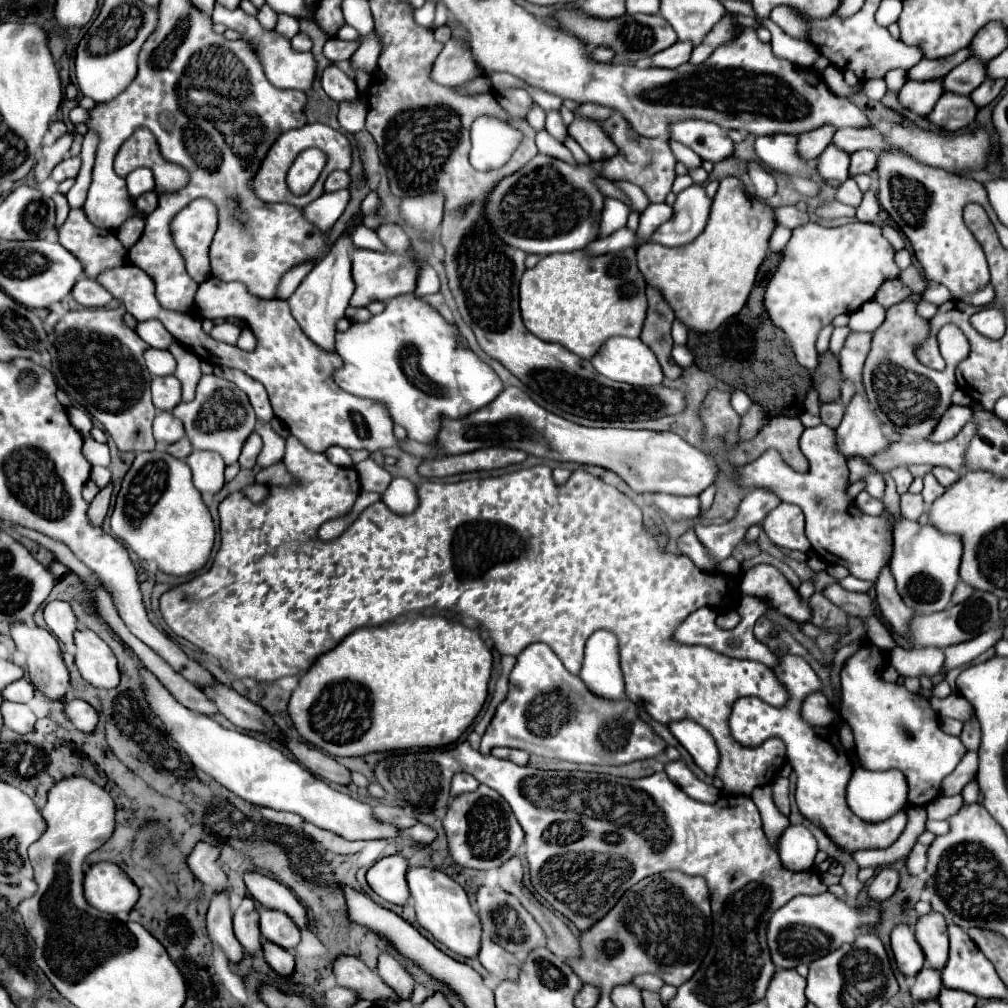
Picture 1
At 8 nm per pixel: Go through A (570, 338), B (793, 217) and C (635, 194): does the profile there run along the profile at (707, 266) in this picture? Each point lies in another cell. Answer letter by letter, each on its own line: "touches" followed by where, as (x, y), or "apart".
A: touches (637, 267)
B: touches (774, 217)
C: apart

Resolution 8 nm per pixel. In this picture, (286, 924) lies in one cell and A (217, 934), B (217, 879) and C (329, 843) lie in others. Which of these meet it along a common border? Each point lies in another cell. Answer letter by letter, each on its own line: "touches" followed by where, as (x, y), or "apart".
A: apart
B: apart
C: apart

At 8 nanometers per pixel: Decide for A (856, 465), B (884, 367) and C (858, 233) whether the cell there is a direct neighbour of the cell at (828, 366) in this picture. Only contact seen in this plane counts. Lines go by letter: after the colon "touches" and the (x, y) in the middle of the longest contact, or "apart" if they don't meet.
A: apart
B: apart
C: touches (818, 363)

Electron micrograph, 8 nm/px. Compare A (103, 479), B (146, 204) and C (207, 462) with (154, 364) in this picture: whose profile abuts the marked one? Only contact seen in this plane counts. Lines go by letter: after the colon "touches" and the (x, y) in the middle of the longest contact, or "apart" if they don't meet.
A: apart
B: apart
C: apart

